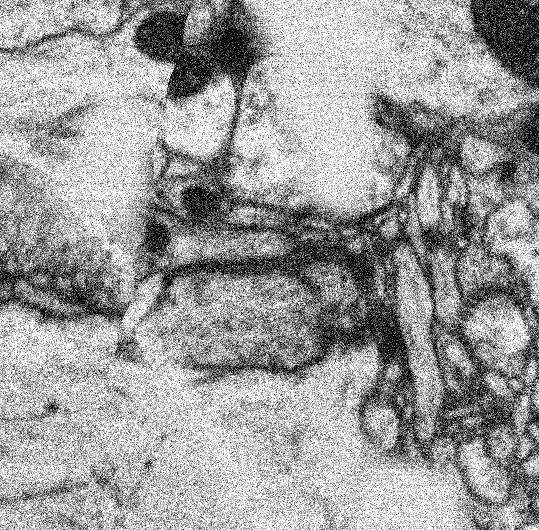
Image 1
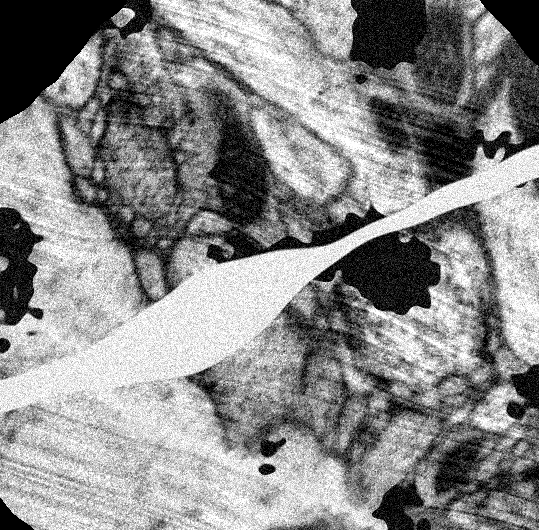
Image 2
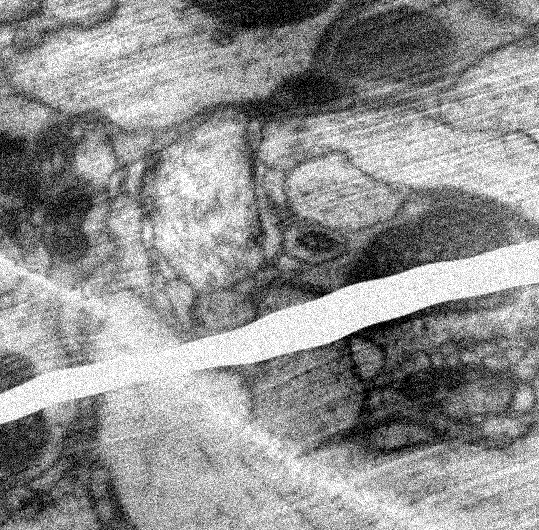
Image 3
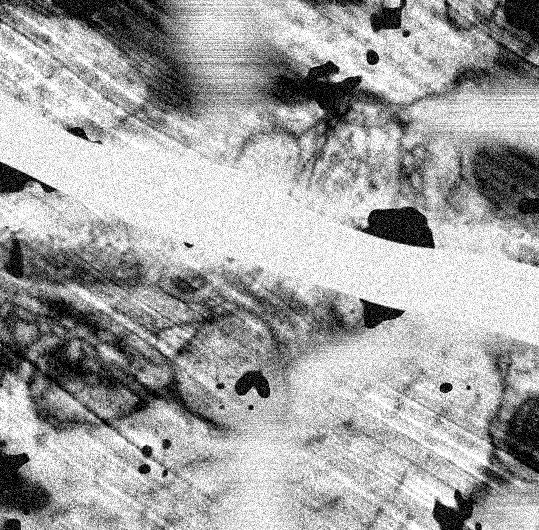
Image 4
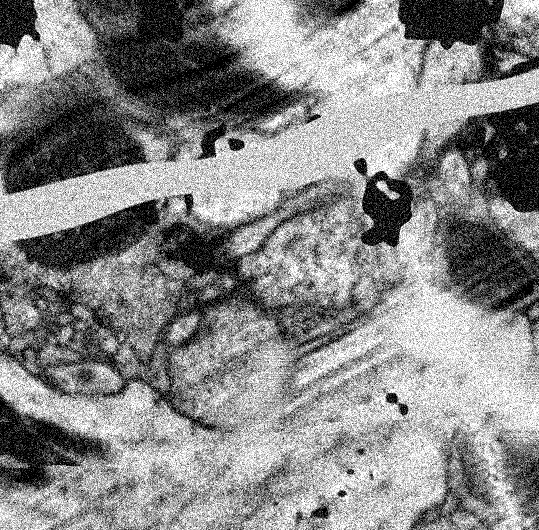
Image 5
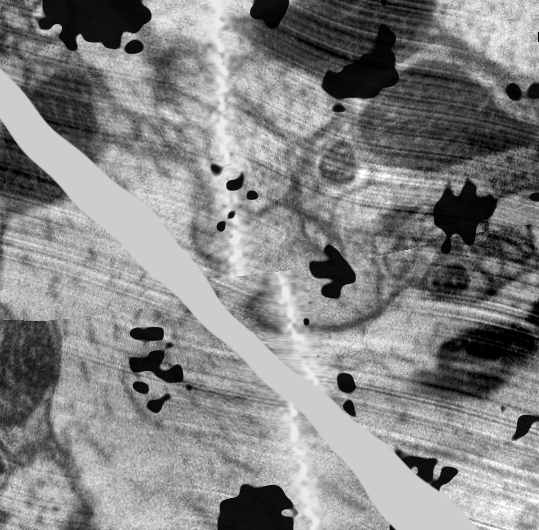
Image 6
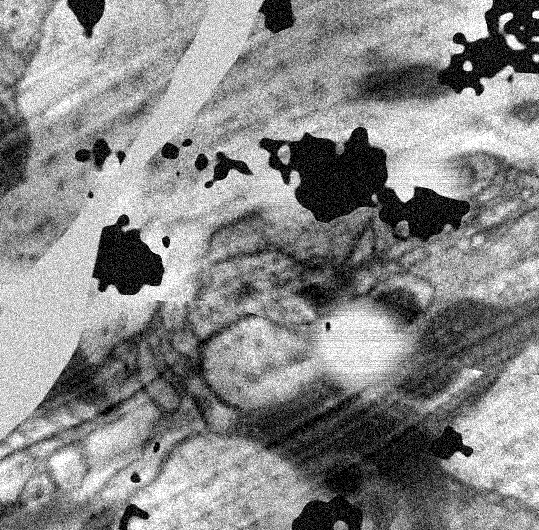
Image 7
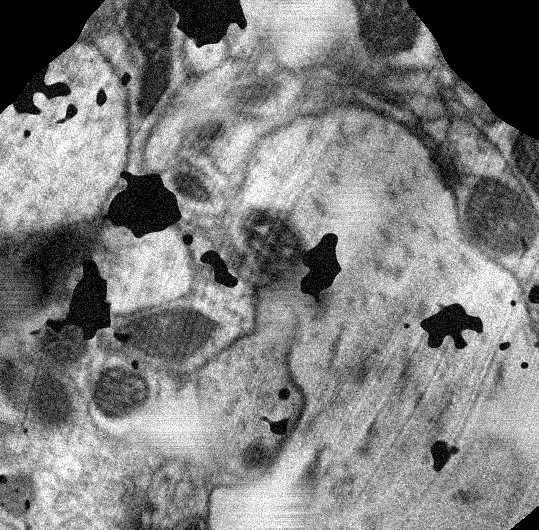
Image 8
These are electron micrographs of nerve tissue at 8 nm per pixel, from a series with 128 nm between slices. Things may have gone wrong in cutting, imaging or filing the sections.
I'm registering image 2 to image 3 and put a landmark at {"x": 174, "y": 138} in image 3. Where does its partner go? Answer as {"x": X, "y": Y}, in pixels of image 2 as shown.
{"x": 481, "y": 309}

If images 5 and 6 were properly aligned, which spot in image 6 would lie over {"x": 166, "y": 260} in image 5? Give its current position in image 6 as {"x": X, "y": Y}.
{"x": 334, "y": 180}

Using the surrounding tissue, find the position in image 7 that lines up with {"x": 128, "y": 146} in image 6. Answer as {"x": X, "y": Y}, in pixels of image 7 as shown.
{"x": 105, "y": 339}

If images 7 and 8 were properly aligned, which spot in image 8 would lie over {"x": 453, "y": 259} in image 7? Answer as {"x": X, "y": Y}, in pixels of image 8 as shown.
{"x": 129, "y": 462}

